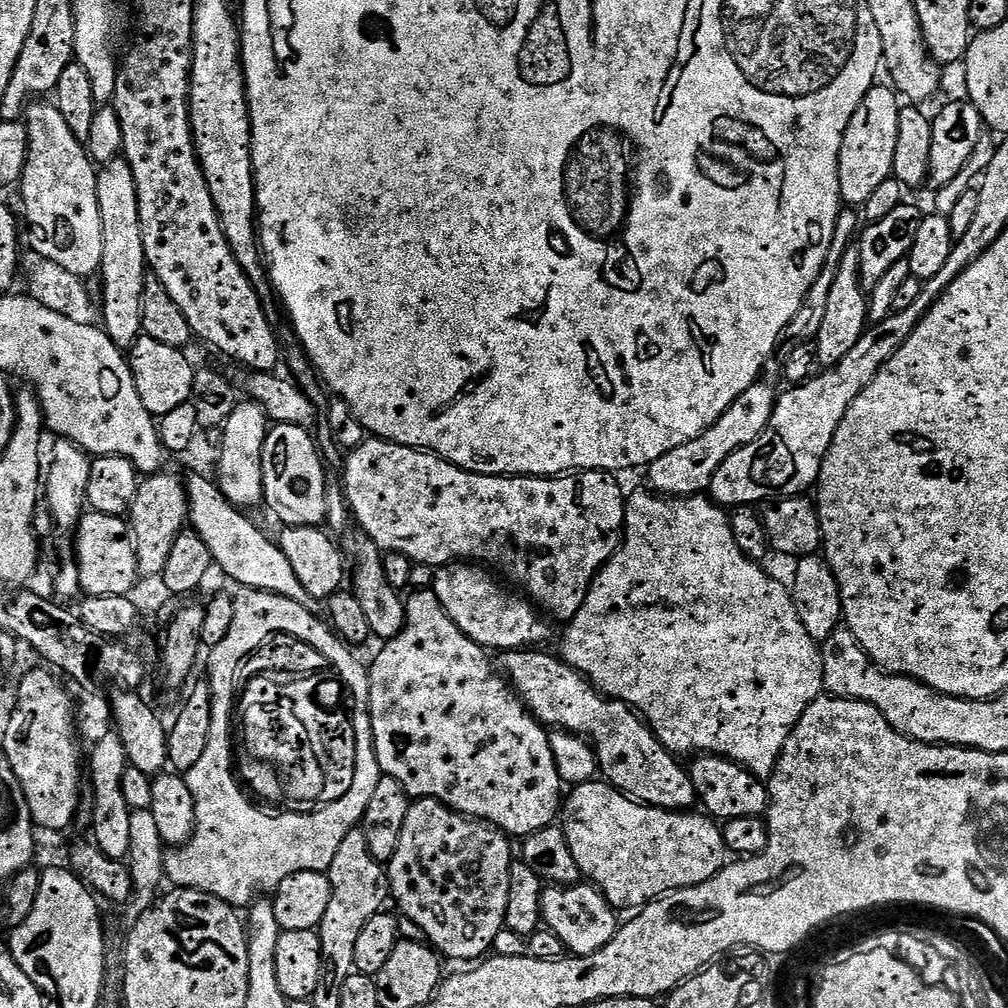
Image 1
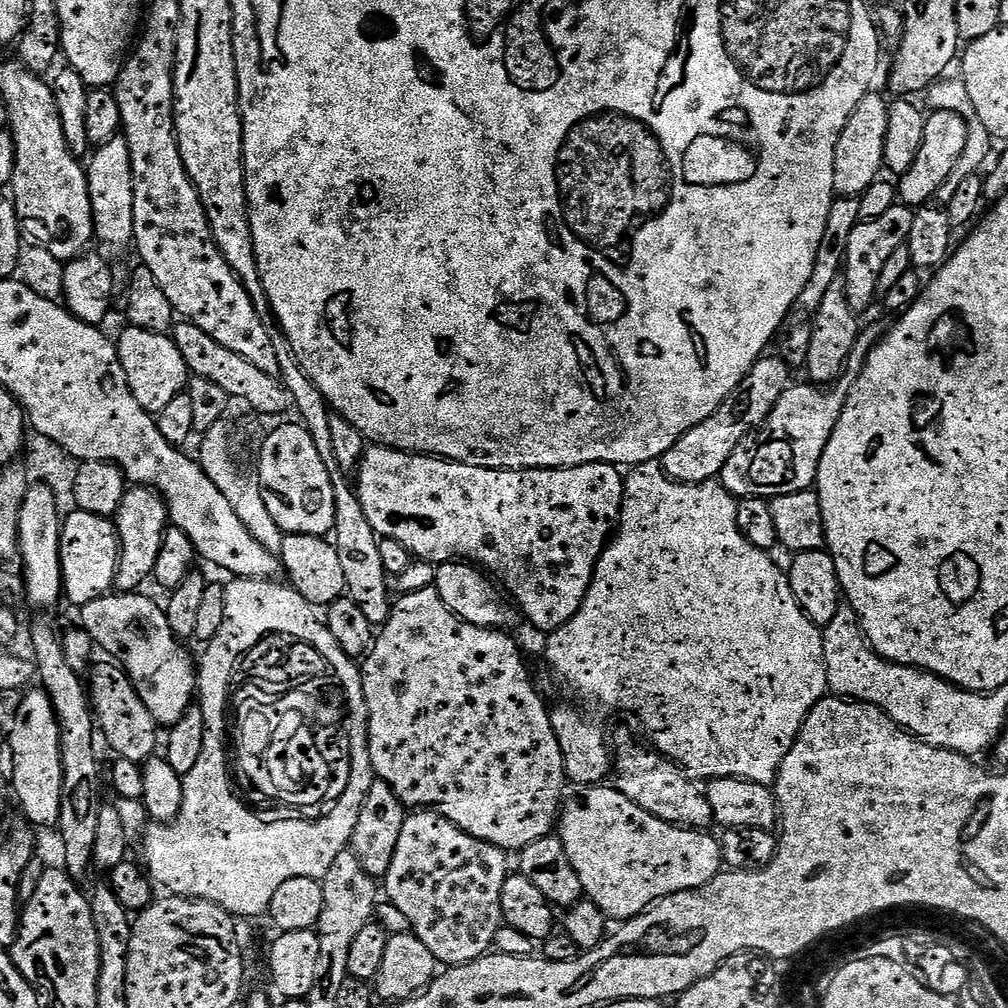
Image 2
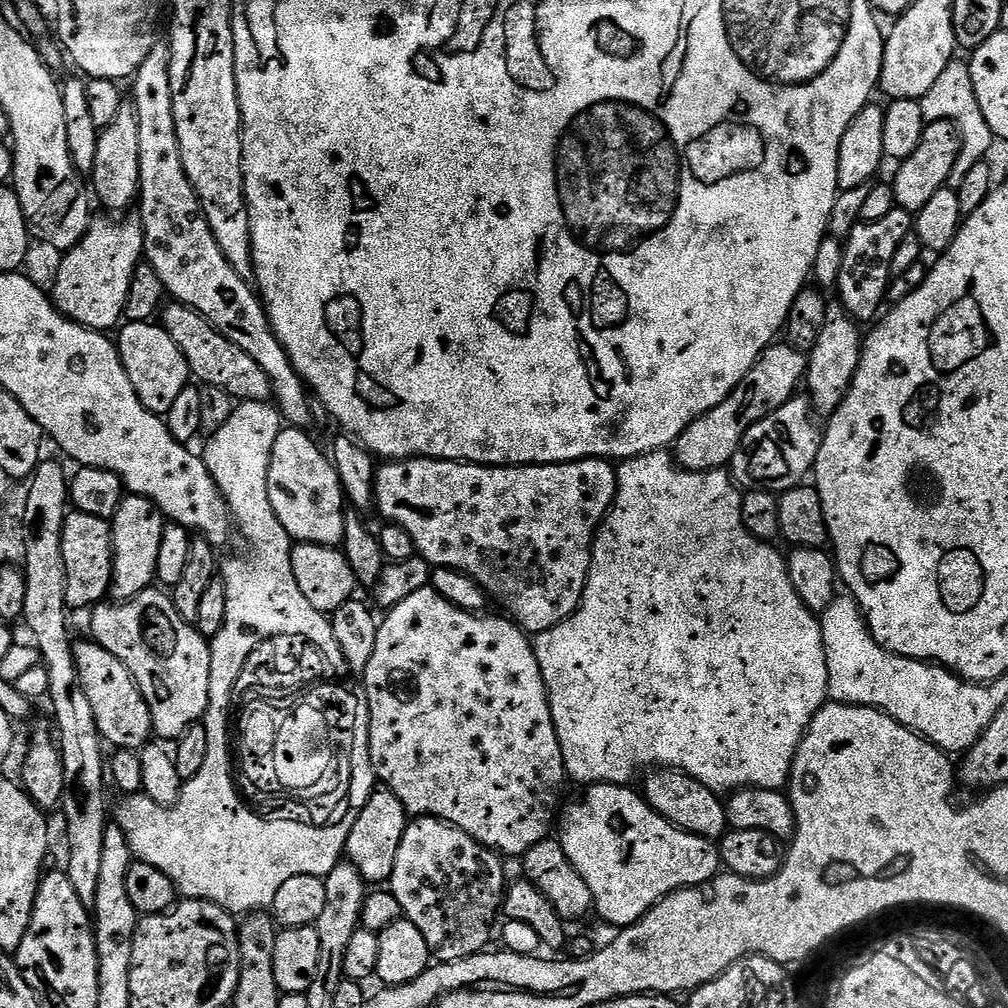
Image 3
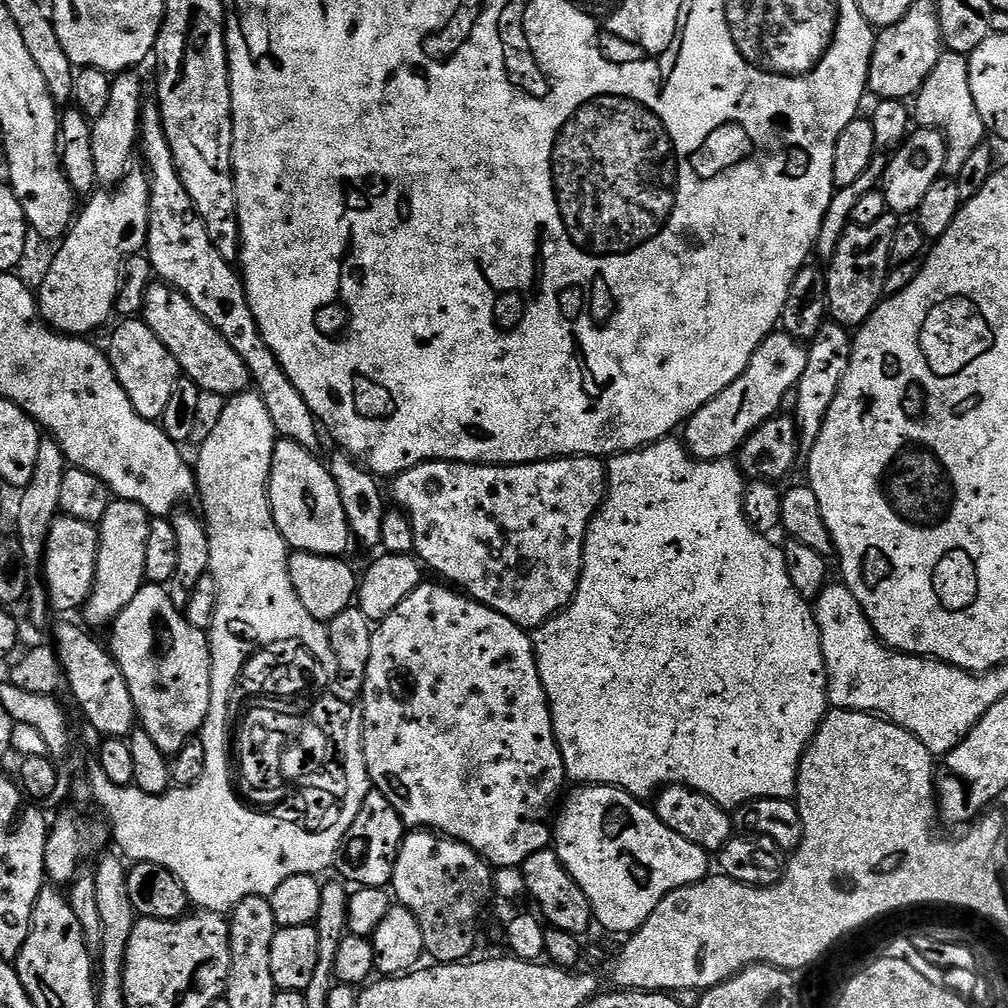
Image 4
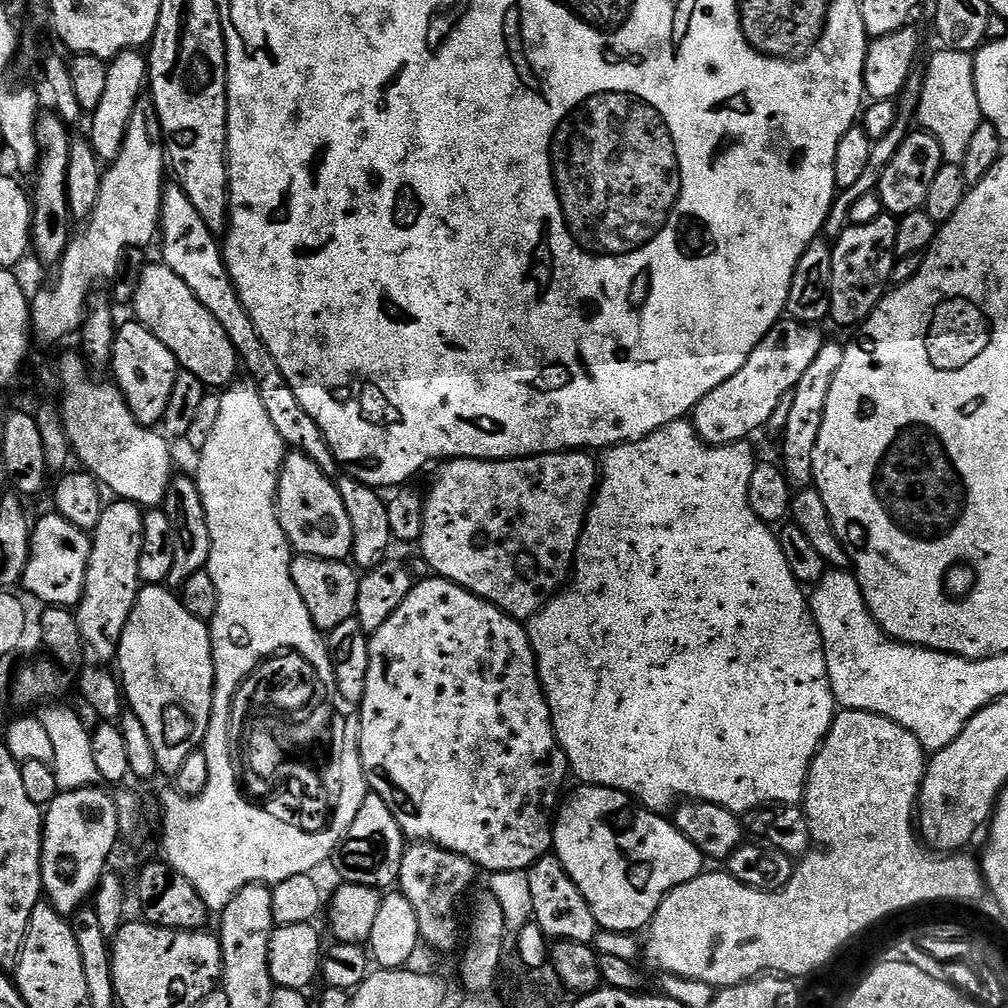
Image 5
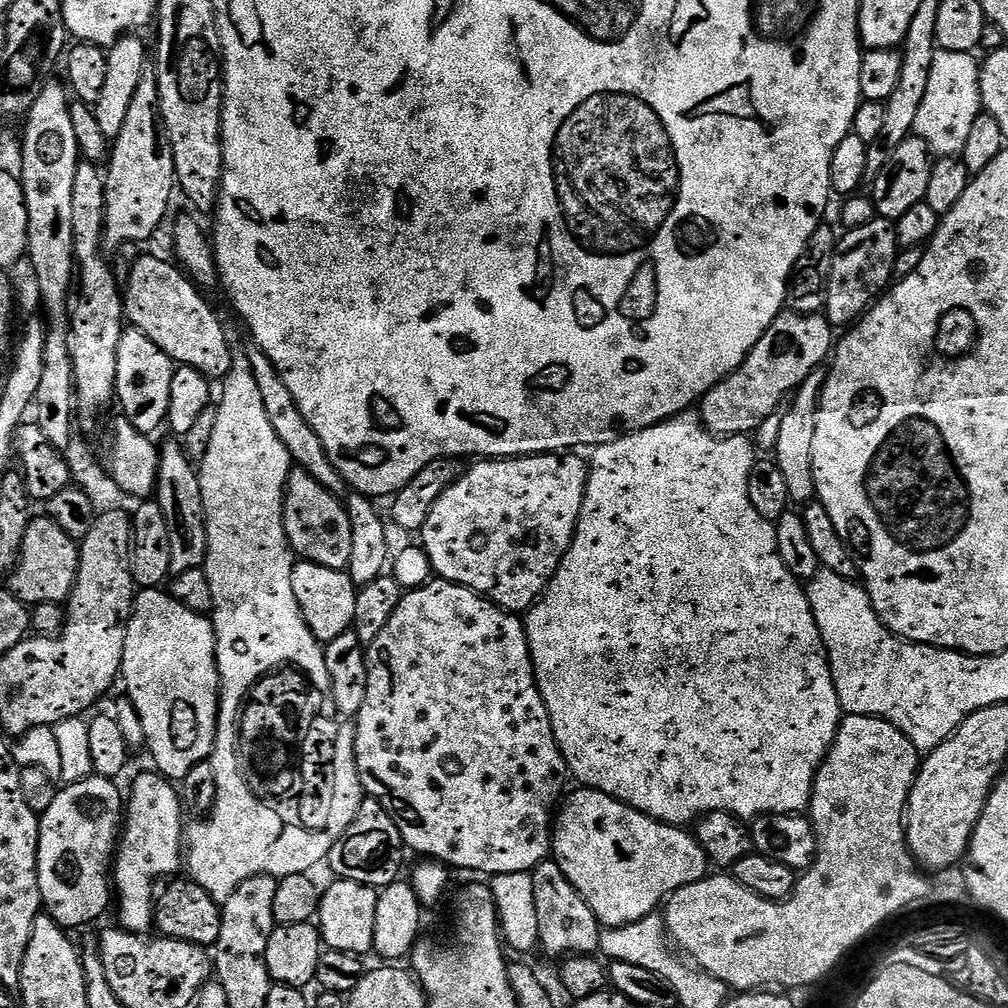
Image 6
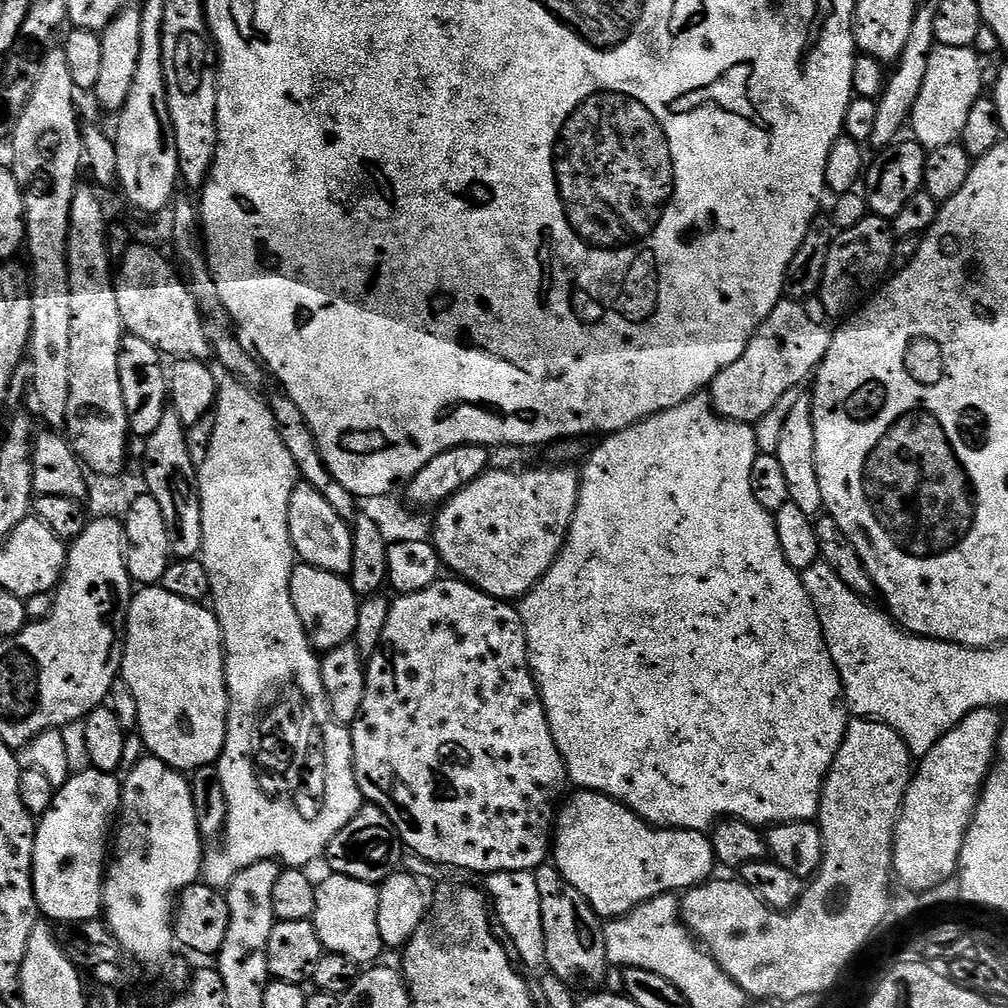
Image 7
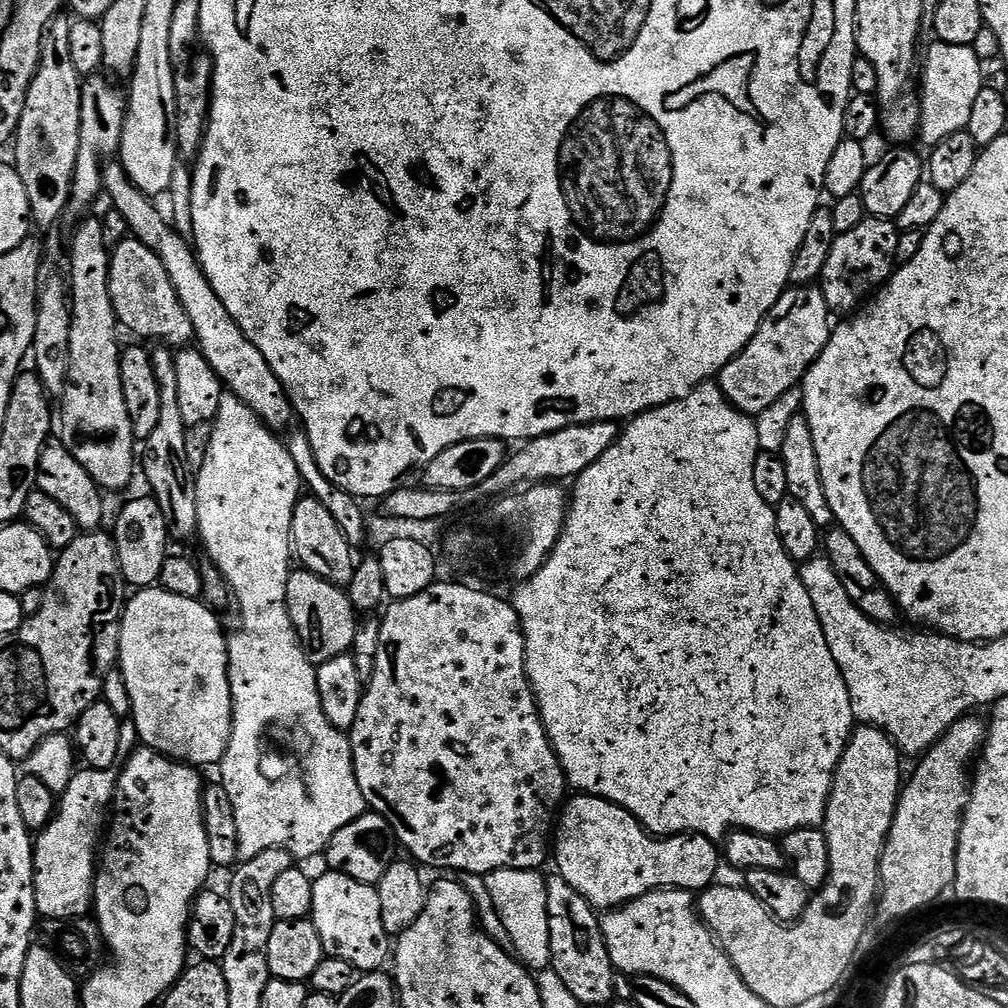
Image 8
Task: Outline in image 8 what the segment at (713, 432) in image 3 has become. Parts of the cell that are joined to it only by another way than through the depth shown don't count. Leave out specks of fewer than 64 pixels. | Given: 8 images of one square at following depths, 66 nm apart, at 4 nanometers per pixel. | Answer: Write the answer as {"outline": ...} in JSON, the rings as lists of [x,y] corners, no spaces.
{"outline":[[[789,286],[764,315],[754,338],[718,374],[722,394],[739,412],[756,418],[792,387],[799,385],[808,368],[832,337],[833,321],[823,292],[816,286]]]}

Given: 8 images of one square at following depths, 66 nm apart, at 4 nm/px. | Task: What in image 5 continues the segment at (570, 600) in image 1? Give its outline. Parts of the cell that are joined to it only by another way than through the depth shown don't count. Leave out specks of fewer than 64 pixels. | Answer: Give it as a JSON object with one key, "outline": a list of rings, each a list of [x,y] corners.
{"outline":[[[584,450],[566,452],[545,452],[543,456],[530,456],[519,460],[462,460],[447,461],[444,468],[436,476],[432,489],[424,496],[424,518],[420,521],[420,539],[418,548],[424,551],[424,560],[433,568],[437,577],[462,586],[467,592],[473,592],[496,608],[502,609],[515,620],[527,622],[537,616],[549,600],[557,595],[569,583],[576,562],[576,547],[584,529],[584,518],[588,507],[592,505],[592,497],[598,487],[598,460],[595,455]]]}

